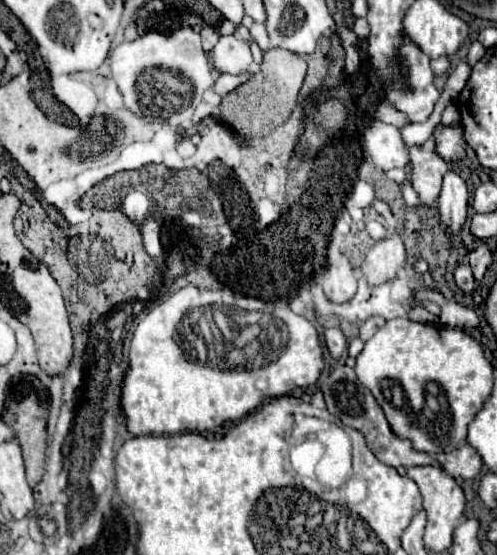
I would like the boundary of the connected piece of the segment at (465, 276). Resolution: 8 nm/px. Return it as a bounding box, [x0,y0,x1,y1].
[454,265,476,293]

